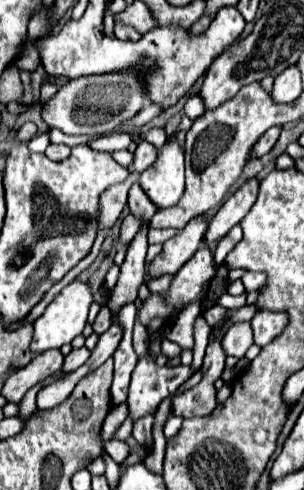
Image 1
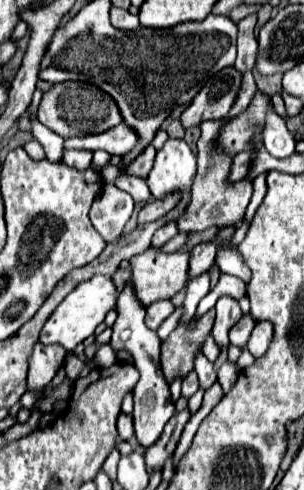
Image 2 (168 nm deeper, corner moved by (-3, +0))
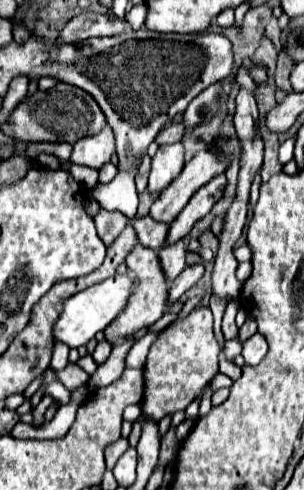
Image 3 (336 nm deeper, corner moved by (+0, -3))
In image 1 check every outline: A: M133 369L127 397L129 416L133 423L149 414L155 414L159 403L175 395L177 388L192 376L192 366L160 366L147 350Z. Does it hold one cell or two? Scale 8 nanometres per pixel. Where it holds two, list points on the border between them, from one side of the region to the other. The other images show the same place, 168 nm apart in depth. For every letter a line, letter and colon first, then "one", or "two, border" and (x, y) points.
A: one

